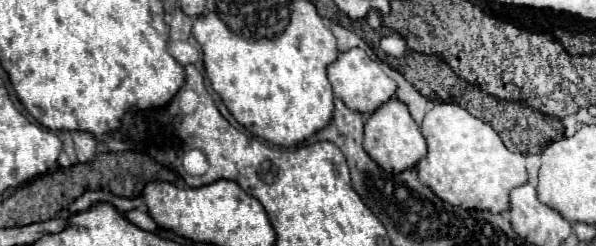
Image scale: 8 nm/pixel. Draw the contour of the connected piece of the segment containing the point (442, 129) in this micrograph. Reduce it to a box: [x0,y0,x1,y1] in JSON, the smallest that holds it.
[418,102,528,214]

